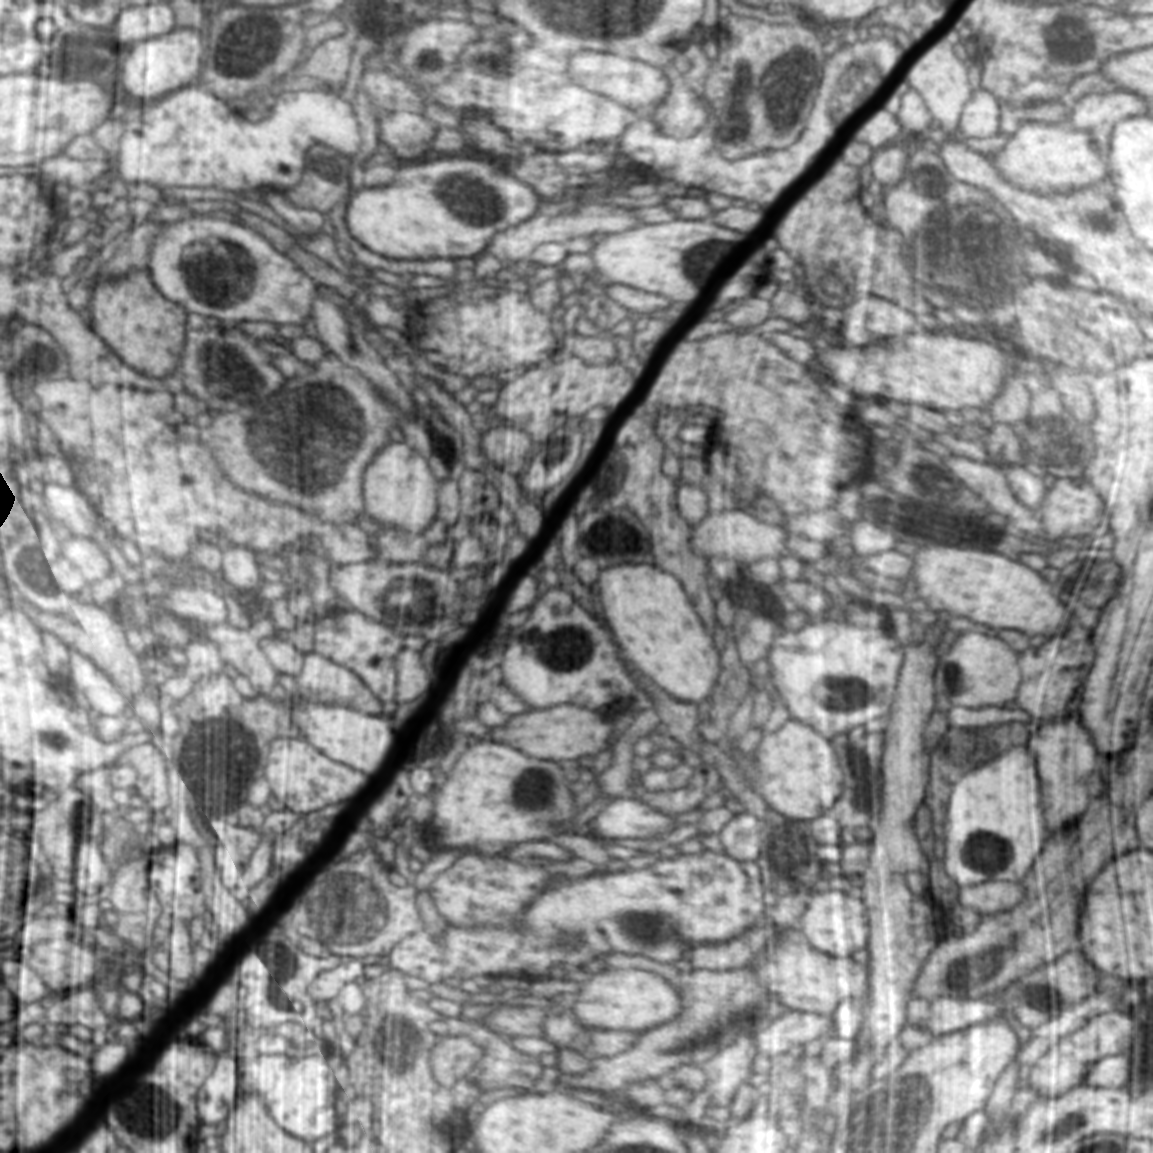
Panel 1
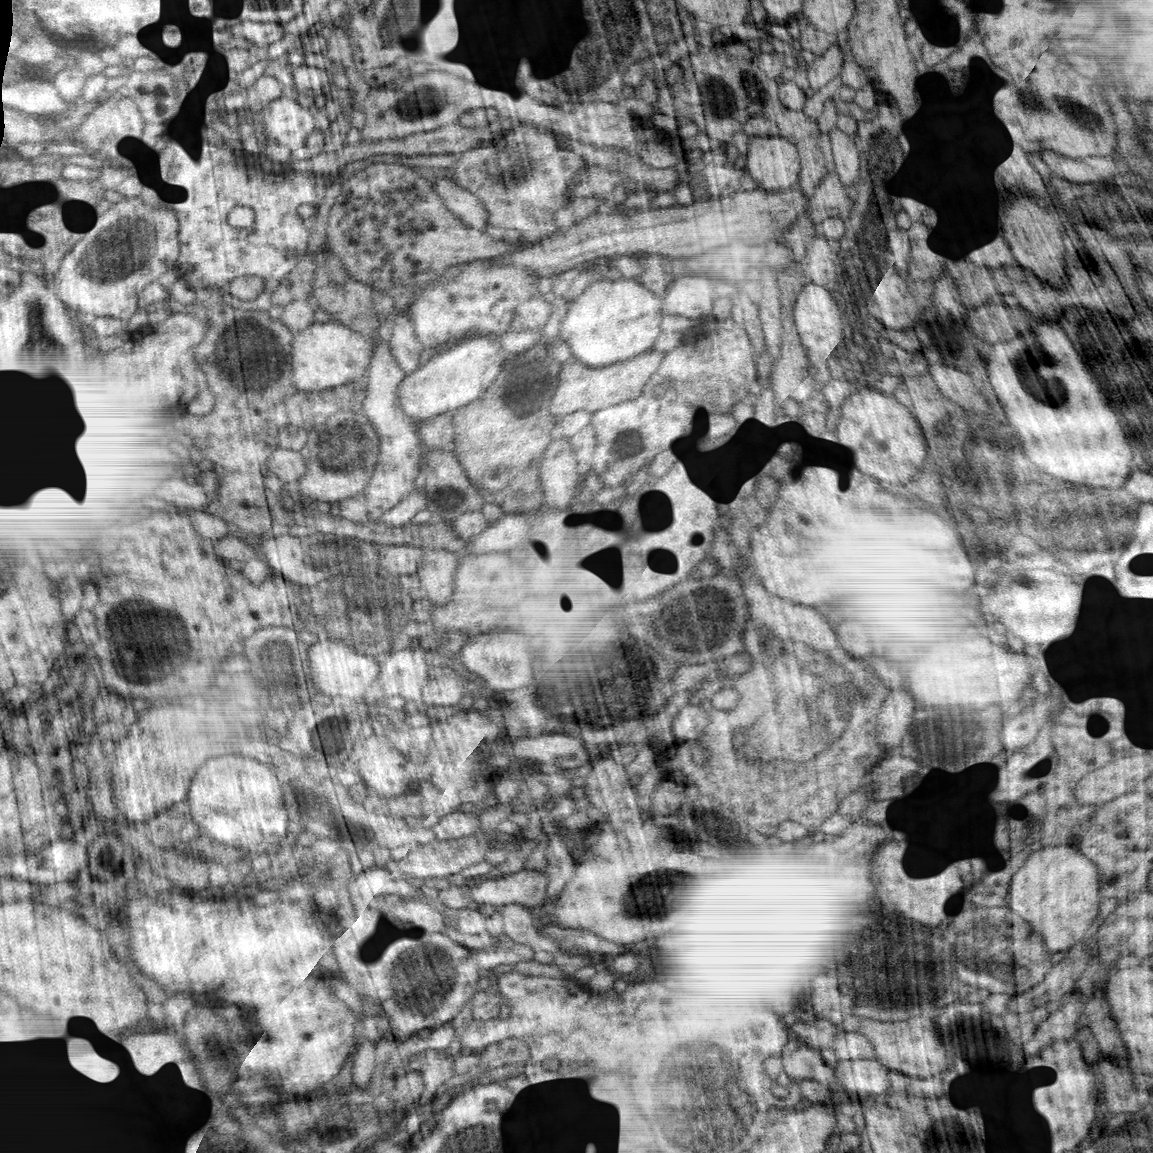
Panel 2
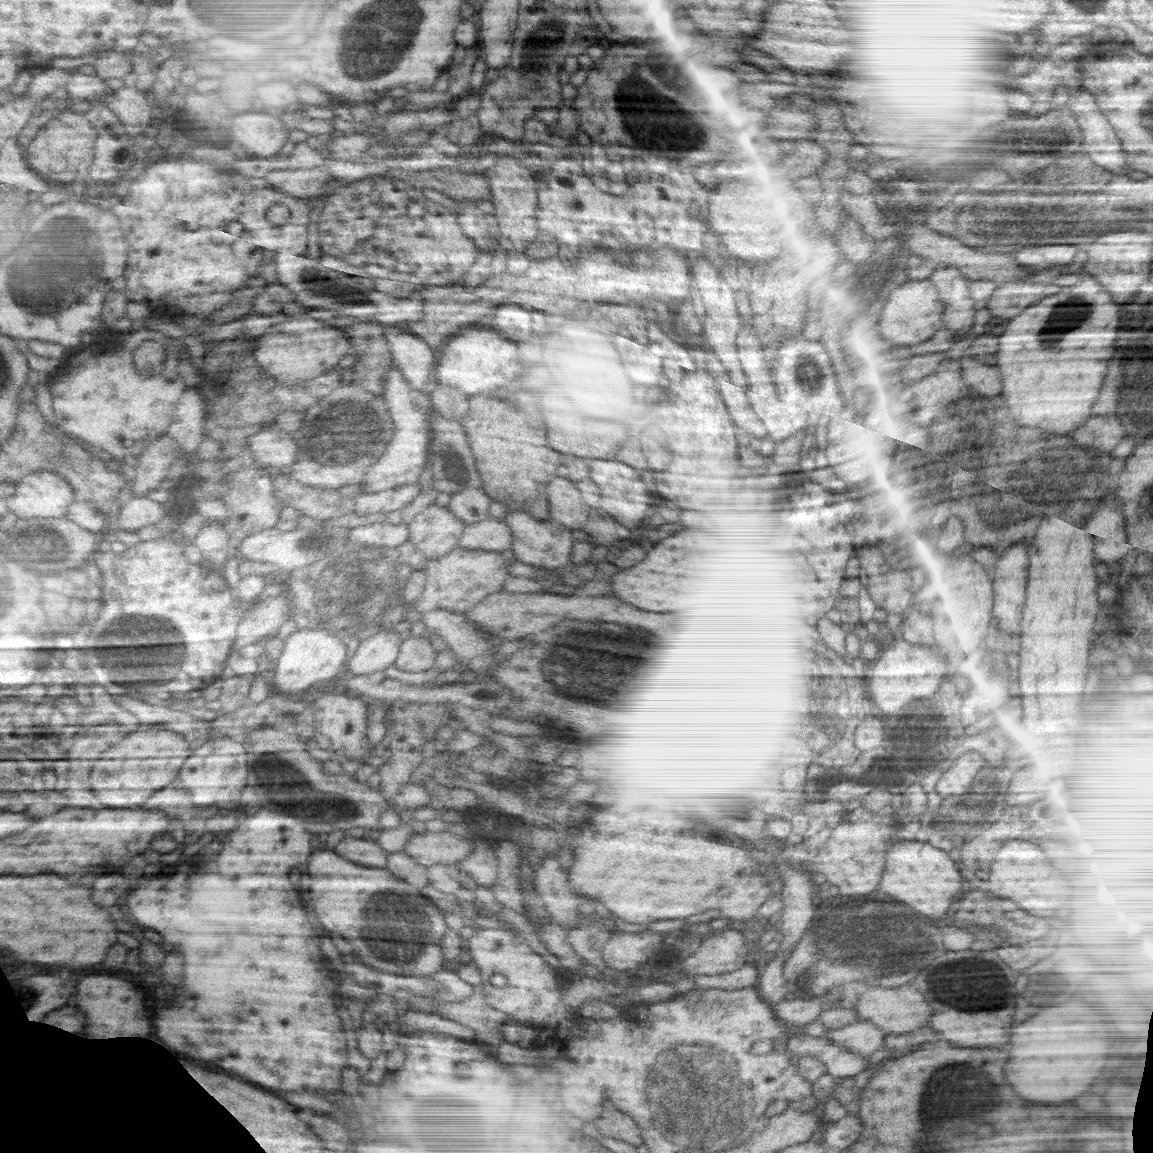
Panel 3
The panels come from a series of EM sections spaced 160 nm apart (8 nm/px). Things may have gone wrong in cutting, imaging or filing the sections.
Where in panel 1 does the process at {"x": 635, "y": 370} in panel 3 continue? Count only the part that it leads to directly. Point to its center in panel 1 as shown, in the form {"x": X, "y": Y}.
{"x": 627, "y": 818}

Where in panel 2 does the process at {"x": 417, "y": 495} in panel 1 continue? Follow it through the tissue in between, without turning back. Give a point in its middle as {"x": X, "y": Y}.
{"x": 332, "y": 669}

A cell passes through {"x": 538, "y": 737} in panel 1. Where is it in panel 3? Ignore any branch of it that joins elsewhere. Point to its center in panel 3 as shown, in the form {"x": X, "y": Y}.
{"x": 567, "y": 430}

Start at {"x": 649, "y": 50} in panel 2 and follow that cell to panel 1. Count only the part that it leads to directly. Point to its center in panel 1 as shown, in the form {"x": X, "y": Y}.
{"x": 413, "y": 1117}

